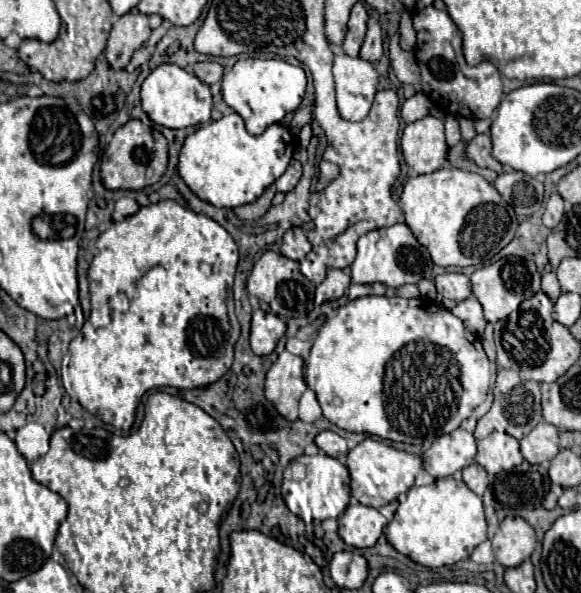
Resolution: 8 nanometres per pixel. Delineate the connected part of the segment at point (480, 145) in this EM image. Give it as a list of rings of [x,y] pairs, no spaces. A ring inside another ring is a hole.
[[[476,135],[474,139],[470,139],[466,143],[466,159],[474,161],[478,167],[488,167],[496,173],[502,173],[502,165],[492,157],[492,143],[490,143],[490,137],[488,135]]]

